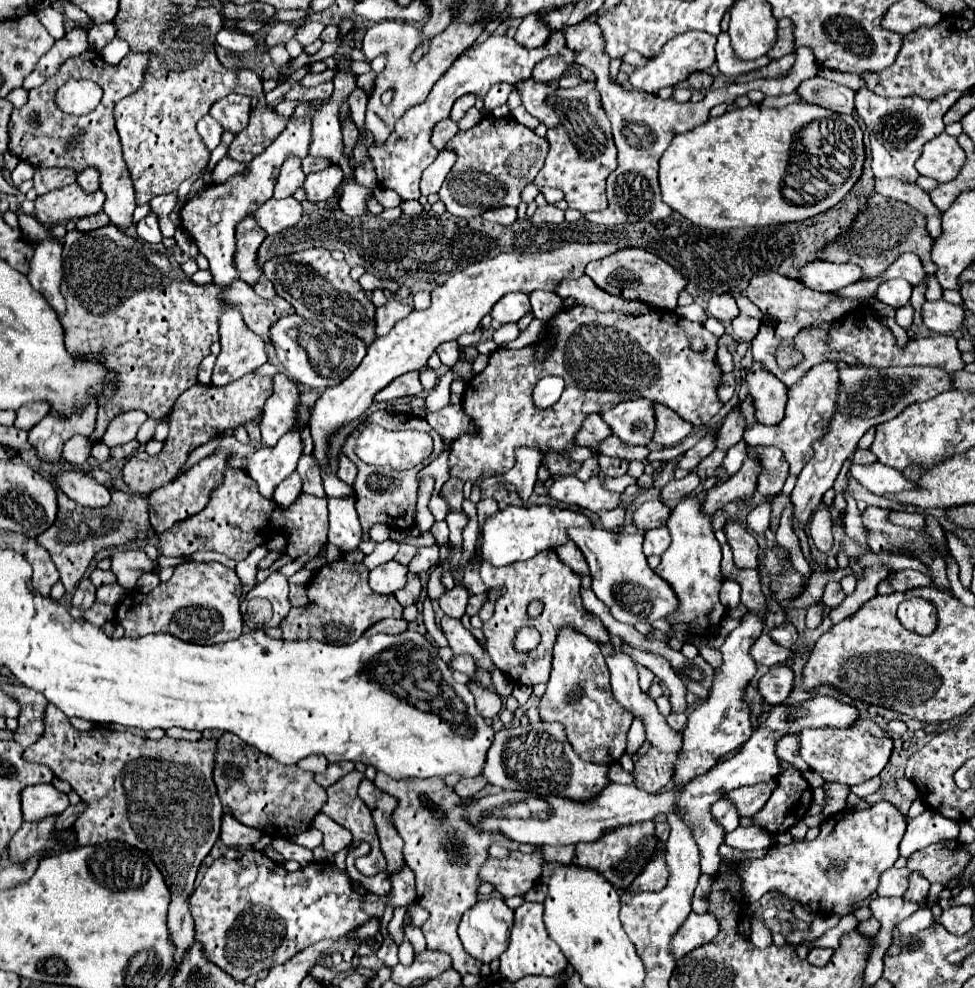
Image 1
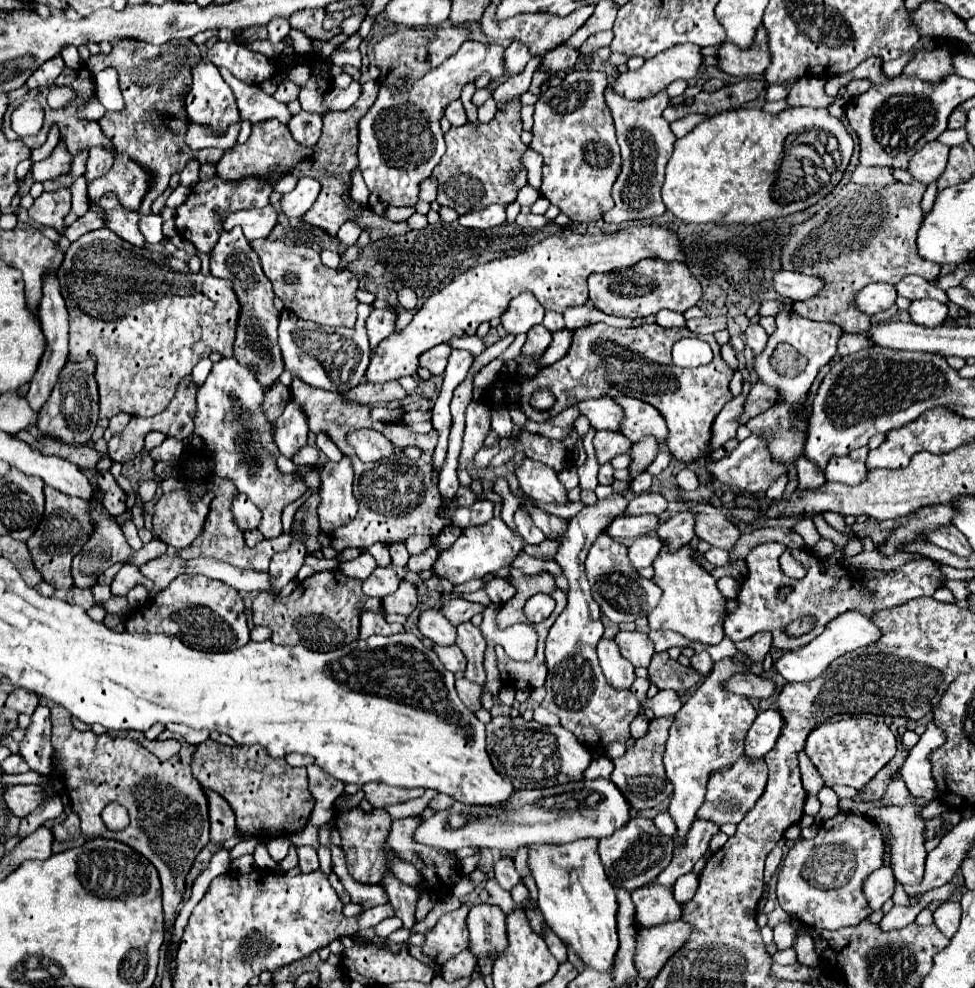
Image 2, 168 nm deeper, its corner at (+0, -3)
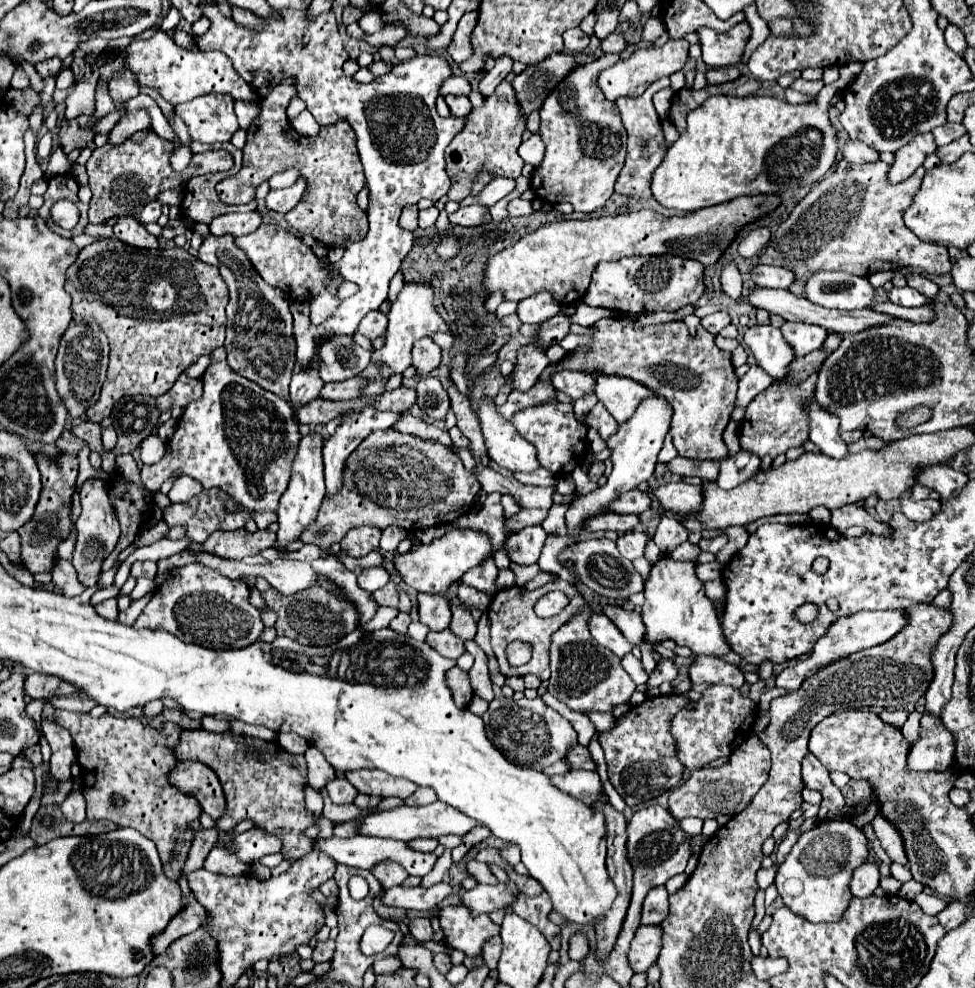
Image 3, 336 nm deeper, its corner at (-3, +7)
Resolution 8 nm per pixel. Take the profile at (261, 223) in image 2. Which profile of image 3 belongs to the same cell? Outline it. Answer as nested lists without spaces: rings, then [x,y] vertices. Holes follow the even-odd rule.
[[[250,211],[250,213],[226,213],[222,217],[216,217],[210,223],[210,233],[214,235],[224,235],[230,233],[234,237],[248,235],[256,231],[256,227],[262,223],[262,213],[260,211]]]

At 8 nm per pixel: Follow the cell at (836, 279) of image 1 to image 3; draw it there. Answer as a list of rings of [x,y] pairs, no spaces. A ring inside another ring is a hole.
[[[758,265],[752,271],[752,281],[758,287],[768,287],[768,289],[788,289],[794,281],[796,275],[786,269],[786,267],[772,267],[772,265]]]

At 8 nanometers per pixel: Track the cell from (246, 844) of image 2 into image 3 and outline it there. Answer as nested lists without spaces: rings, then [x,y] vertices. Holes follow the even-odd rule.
[[[216,845],[210,855],[204,861],[204,869],[212,871],[212,873],[220,873],[220,875],[238,875],[238,873],[249,872],[251,866],[243,864],[236,859],[234,853],[230,853],[226,847]]]

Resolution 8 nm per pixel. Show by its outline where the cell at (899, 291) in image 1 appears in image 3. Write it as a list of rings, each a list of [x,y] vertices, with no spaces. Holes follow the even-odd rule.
[[[822,271],[806,283],[806,299],[830,309],[864,309],[876,301],[876,289],[868,277],[844,271]]]

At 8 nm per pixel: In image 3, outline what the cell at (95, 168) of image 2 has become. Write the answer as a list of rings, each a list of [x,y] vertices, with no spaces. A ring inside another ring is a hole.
[[[128,111],[126,117],[122,117],[114,129],[108,133],[108,143],[110,145],[122,145],[132,133],[148,129],[150,127],[150,117],[146,111]]]

